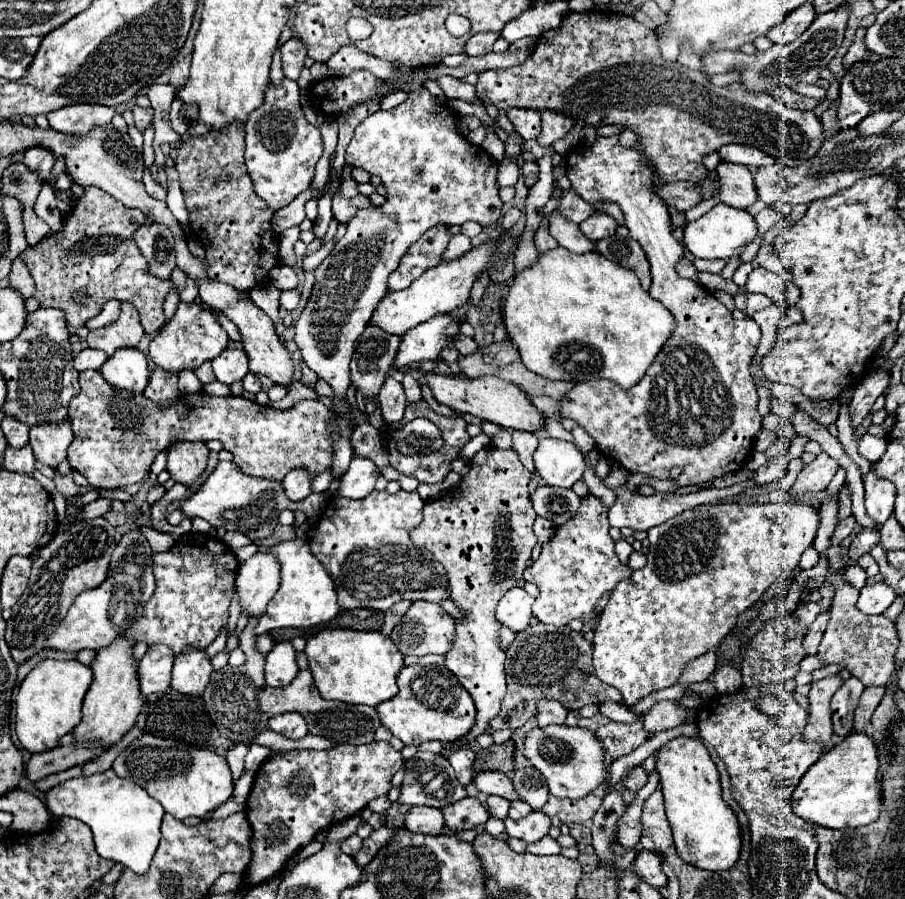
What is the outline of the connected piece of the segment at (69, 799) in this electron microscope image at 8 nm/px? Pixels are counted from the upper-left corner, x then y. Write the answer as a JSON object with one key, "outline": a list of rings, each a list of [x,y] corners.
{"outline":[[[109,768],[93,776],[81,776],[53,786],[45,794],[45,804],[53,816],[69,816],[85,822],[93,830],[99,856],[119,862],[139,874],[145,874],[145,870],[149,870],[149,864],[161,840],[159,828],[165,810],[147,794],[145,788],[141,788],[133,780],[119,778],[113,768]]]}

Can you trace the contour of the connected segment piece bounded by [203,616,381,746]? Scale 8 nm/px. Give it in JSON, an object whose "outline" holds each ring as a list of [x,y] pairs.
{"outline":[[[253,616],[249,618],[247,626],[241,632],[241,650],[245,652],[247,660],[243,666],[225,666],[219,672],[211,674],[211,682],[203,692],[205,708],[211,716],[211,720],[217,724],[221,736],[241,742],[241,744],[251,744],[255,736],[259,736],[265,728],[269,718],[275,714],[283,712],[299,712],[309,726],[309,734],[323,736],[323,738],[333,738],[339,744],[369,744],[373,742],[375,730],[381,726],[377,710],[371,706],[351,706],[351,704],[341,704],[341,702],[329,702],[323,700],[313,684],[313,676],[309,670],[299,670],[295,680],[289,686],[283,688],[271,688],[267,686],[263,678],[263,661],[265,655],[255,648],[257,636],[255,636],[255,626],[259,618]]]}

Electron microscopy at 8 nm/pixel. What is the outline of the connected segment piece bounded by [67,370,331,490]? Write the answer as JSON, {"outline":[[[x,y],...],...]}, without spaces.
{"outline":[[[85,370],[79,374],[81,392],[69,402],[69,420],[73,424],[75,440],[69,446],[67,460],[73,470],[87,476],[89,486],[99,490],[117,490],[135,482],[141,482],[155,456],[169,448],[169,444],[179,440],[219,440],[227,452],[233,454],[233,462],[241,468],[247,476],[267,478],[281,482],[291,470],[305,468],[311,478],[325,472],[331,464],[331,434],[327,428],[329,422],[329,408],[317,400],[301,400],[291,410],[279,412],[271,406],[263,406],[251,402],[243,396],[225,396],[215,398],[203,392],[179,396],[173,404],[155,406],[143,394],[131,394],[125,390],[113,390],[113,386],[101,376],[99,370]]]}

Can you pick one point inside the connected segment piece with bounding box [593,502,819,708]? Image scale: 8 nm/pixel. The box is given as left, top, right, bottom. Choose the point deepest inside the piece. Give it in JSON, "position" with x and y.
{"position":[704,567]}

